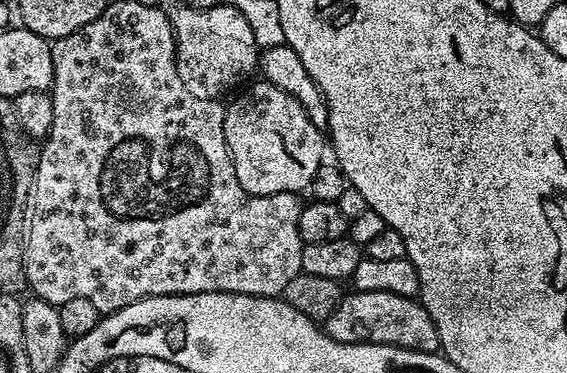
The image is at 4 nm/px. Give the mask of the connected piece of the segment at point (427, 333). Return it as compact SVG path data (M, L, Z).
M356 290L341 297L338 308L322 325L329 336L339 342L377 342L401 346L407 350L417 350L434 354L440 350L438 328L426 312L426 308L416 298L398 296L394 292L362 292Z

